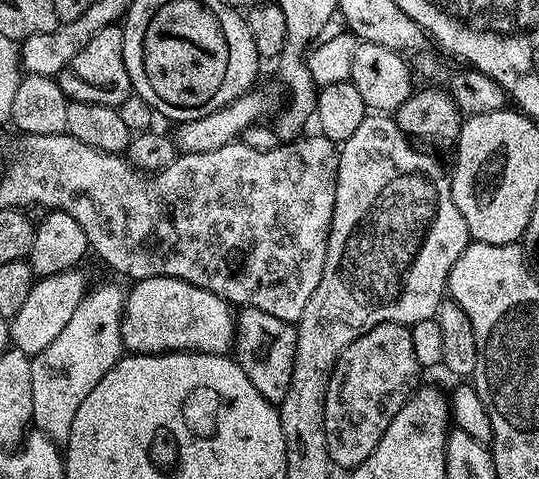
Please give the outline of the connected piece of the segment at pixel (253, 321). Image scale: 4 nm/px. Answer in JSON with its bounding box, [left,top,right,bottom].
[233,308,297,404]

